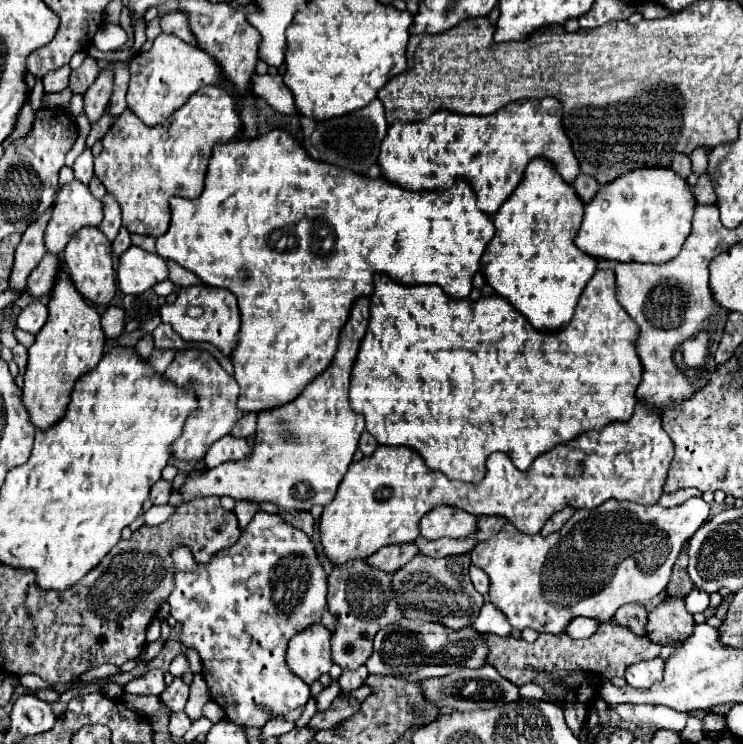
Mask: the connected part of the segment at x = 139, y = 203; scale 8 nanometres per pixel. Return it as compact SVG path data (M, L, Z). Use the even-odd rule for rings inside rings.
M203 87L157 129L147 129L129 109L119 115L103 139L103 151L95 157L95 177L115 197L123 211L123 227L129 233L161 237L169 229L169 199L173 195L197 199L213 147L229 143L241 133L237 101L219 87Z

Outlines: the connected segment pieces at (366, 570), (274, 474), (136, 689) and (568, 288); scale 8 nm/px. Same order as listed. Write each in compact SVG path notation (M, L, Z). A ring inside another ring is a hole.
M347 561L347 565L333 567L329 575L327 593L329 613L335 617L335 631L331 635L333 663L343 671L357 669L373 653L373 637L385 625L399 623L403 613L397 599L393 599L393 575L379 571L365 561Z
M359 297L351 309L349 321L345 323L345 327L341 331L339 349L337 349L337 355L335 355L331 367L325 373L321 373L321 377L317 377L311 385L307 385L307 389L295 401L291 401L283 407L259 413L251 457L245 457L241 461L223 463L219 467L205 469L205 471L191 471L179 489L183 501L193 501L193 499L213 495L213 497L233 497L235 501L249 501L249 503L267 501L285 511L311 511L313 505L321 505L321 507L327 505L335 497L335 491L347 473L347 467L357 451L359 437L365 429L365 419L359 413L355 413L349 405L349 379L351 379L351 369L353 369L353 363L357 357L359 345L361 345L363 335L369 325L369 317L371 317L369 299Z
M149 671L149 673L141 675L139 679L129 681L123 689L127 693L133 693L133 695L155 695L155 697L159 697L165 689L163 671Z
M535 159L527 165L525 175L513 195L493 217L497 231L481 257L481 273L497 295L505 297L539 331L561 331L569 325L577 299L597 269L597 261L587 257L573 241L581 225L583 207L583 201L579 201L571 185L567 185L559 173L555 173L555 167L551 167L549 161Z

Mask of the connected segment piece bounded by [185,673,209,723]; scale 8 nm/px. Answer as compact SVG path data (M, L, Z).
M197 673L193 677L193 683L191 683L191 695L189 695L189 701L187 701L187 707L185 707L185 713L187 717L193 721L197 721L201 717L201 709L203 705L209 701L209 689L201 677L201 673Z

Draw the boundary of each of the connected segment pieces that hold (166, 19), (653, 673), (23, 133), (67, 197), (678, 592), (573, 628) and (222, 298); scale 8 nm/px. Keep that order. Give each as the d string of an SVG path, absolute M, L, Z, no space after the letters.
M177 11L177 13L163 15L163 19L161 19L161 27L163 27L165 33L173 33L173 35L177 35L177 37L183 39L185 43L189 43L189 45L197 45L195 35L193 35L191 29L189 29L189 21L187 21L187 13L185 13L185 11Z
M659 657L635 663L625 671L625 681L631 687L639 687L639 689L651 687L655 681L659 681L659 677L663 677L663 661Z
M27 100L27 103L23 105L17 118L15 131L11 133L11 137L7 137L7 141L3 141L3 147L9 147L11 143L15 143L15 141L21 139L21 137L27 137L27 135L31 133L34 117L35 115L31 109L31 103Z
M81 181L65 185L53 207L53 215L45 229L45 249L47 253L61 255L69 239L81 227L97 227L103 219L103 205L97 201L89 187Z
M687 545L683 547L683 553L679 555L679 561L675 563L675 569L673 569L673 575L671 575L671 581L667 585L667 597L685 597L693 585L691 585L691 579L687 575Z
M577 617L575 621L571 621L571 625L567 627L567 635L573 639L587 639L591 637L599 627L599 621L595 619L587 619L587 617Z
M195 285L179 291L179 297L173 305L163 305L161 321L169 323L183 341L195 341L195 343L211 343L215 345L223 355L231 357L233 349L239 343L239 307L235 301L235 295L227 289L211 289L207 285Z

